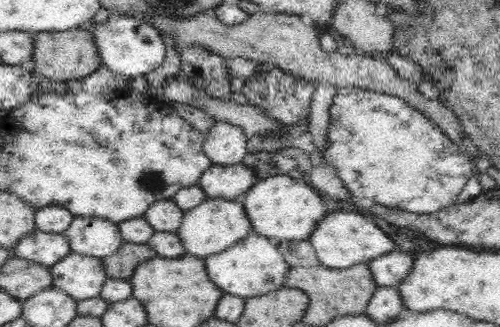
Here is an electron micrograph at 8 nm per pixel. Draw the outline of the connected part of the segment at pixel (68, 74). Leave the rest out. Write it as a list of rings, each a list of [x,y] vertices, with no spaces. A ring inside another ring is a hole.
[[[91,26],[64,32],[38,32],[33,37],[33,44],[34,55],[31,59],[35,64],[35,76],[44,76],[56,81],[84,79],[102,66]]]

